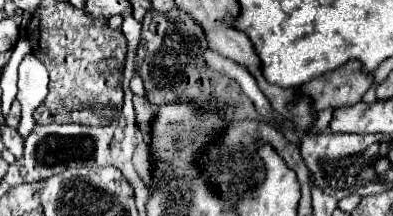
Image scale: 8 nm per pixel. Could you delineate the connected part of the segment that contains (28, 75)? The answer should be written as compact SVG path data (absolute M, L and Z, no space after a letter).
M29 53L19 65L19 83L17 83L17 89L19 89L17 101L23 107L23 115L21 115L21 123L19 123L17 131L23 141L35 125L33 111L47 97L47 83L49 83L49 73L47 73L45 65L33 53Z

